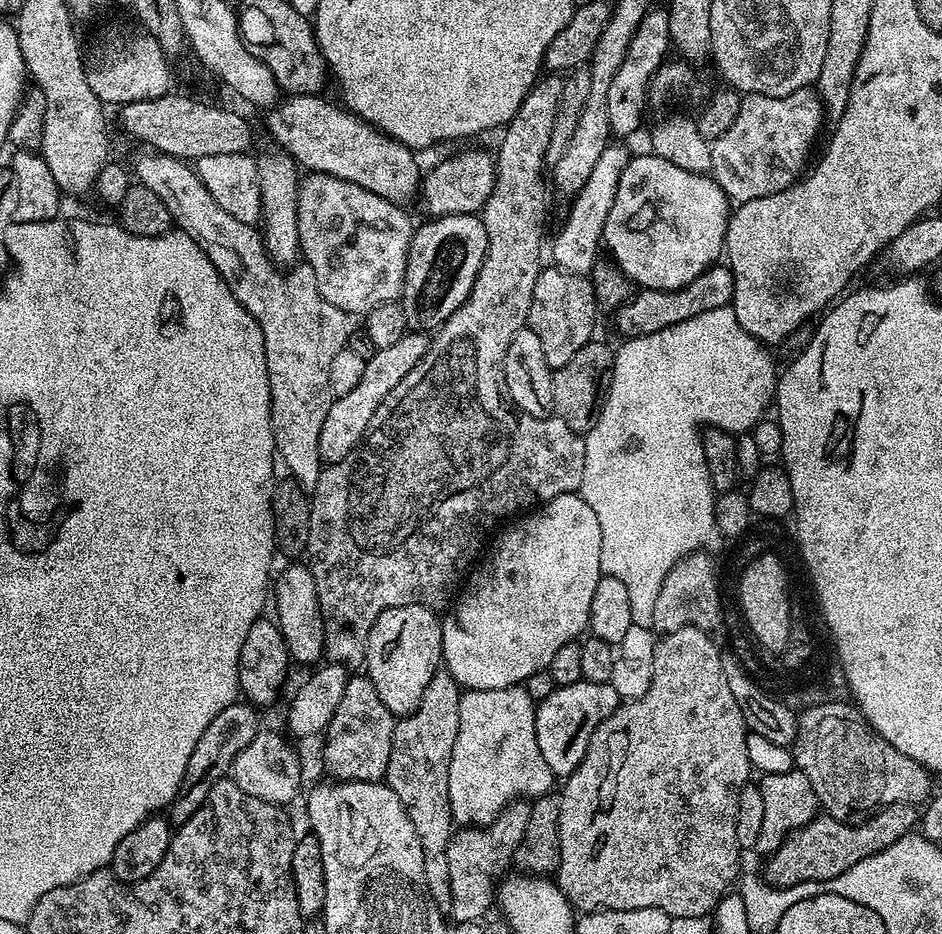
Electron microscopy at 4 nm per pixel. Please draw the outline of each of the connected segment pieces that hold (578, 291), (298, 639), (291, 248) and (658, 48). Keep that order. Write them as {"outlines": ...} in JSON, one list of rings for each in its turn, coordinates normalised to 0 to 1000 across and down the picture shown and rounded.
{"outlines":[[[[589,285],[574,286],[571,302],[567,302],[567,319],[563,323],[559,350],[571,358],[580,388],[587,396],[601,392],[618,370],[630,363],[633,351],[633,309],[624,296],[610,296]]],[[[306,602],[301,609],[291,617],[291,663],[297,671],[299,683],[306,693],[307,703],[318,711],[335,713],[345,706],[344,667],[338,645],[338,627],[333,627],[333,615],[323,602]]],[[[289,156],[286,163],[275,164],[274,199],[278,208],[278,252],[285,275],[294,285],[310,285],[320,273],[316,251],[316,210],[321,192],[314,170],[296,156]]],[[[696,6],[677,25],[669,41],[669,49],[665,54],[660,71],[657,72],[656,79],[653,80],[652,88],[644,97],[644,121],[648,122],[648,139],[651,147],[671,146],[678,139],[679,132],[684,128],[684,116],[689,115],[688,92],[692,89],[701,70],[706,67],[710,59],[708,56],[711,56],[712,51],[711,19],[704,7]]]]}

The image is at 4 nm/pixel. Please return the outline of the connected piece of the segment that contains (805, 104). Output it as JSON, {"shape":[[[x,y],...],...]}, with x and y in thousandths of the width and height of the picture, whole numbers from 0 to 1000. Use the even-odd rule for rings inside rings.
{"shape":[[[865,93],[843,96],[843,101],[833,103],[791,102],[779,135],[766,148],[755,151],[754,187],[766,199],[774,215],[782,219],[826,208],[850,192],[854,175],[866,154],[870,132],[876,128],[875,113]]]}

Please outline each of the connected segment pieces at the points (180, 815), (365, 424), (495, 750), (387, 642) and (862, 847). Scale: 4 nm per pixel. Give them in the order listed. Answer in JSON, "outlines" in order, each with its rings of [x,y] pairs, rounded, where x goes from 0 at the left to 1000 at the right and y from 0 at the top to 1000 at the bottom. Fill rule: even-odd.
{"outlines":[[[[252,752],[240,756],[240,760],[231,763],[227,773],[219,777],[214,790],[210,790],[210,799],[206,799],[206,807],[202,807],[202,816],[197,816],[197,829],[189,850],[177,866],[177,877],[184,883],[193,883],[202,877],[215,863],[226,842],[245,828],[248,812],[257,807],[257,803],[261,803],[273,784],[277,783],[276,767],[272,762],[275,761],[269,755]]],[[[434,353],[418,370],[398,374],[398,377],[389,384],[389,396],[384,396],[384,406],[381,407],[380,413],[372,418],[372,422],[363,422],[354,427],[350,439],[346,443],[346,452],[342,452],[342,466],[338,469],[338,482],[340,483],[341,494],[345,498],[359,495],[367,490],[382,475],[383,469],[389,465],[393,456],[393,448],[406,435],[410,422],[439,396],[439,392],[452,379],[455,361],[449,355],[438,355]]],[[[556,734],[496,738],[486,756],[486,790],[478,812],[476,845],[480,877],[488,884],[524,880],[540,861],[553,854],[581,852],[587,847],[584,820],[571,803],[567,782],[570,751]]],[[[443,647],[418,649],[401,657],[391,680],[385,714],[393,730],[397,730],[397,739],[401,739],[401,747],[406,747],[406,756],[416,767],[424,769],[442,762],[452,734],[456,734],[456,726],[468,718],[471,700],[468,667],[460,652]]],[[[943,861],[913,882],[895,882],[881,873],[867,872],[863,878],[856,880],[856,884],[837,894],[834,901],[830,901],[830,906],[826,906],[826,910],[822,910],[818,916],[810,922],[809,937],[822,951],[838,951],[844,946],[865,942],[878,944],[890,940],[890,936],[902,931],[902,927],[915,923],[915,919],[924,919],[924,914],[932,914],[932,910],[941,910],[941,906],[949,906],[953,897],[965,894],[973,882],[975,865],[971,861]]]]}

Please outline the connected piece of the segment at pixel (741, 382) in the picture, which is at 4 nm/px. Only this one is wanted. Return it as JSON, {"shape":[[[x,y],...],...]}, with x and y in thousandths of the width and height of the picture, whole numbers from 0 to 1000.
{"shape":[[[776,328],[771,330],[763,330],[762,332],[749,332],[749,336],[741,336],[737,340],[728,340],[728,345],[720,345],[720,349],[711,349],[707,353],[699,353],[694,358],[686,358],[685,360],[673,360],[661,365],[662,369],[659,373],[655,372],[652,377],[652,384],[650,387],[650,407],[645,410],[645,423],[641,430],[641,437],[637,440],[637,446],[633,449],[633,454],[624,461],[620,467],[620,481],[622,482],[622,499],[620,500],[620,511],[616,517],[615,530],[619,531],[620,536],[626,542],[626,546],[631,546],[631,550],[635,555],[635,563],[639,563],[639,593],[637,594],[637,610],[640,616],[648,619],[656,619],[656,623],[660,623],[665,627],[665,633],[669,636],[669,662],[672,669],[676,673],[686,672],[686,675],[692,672],[694,666],[694,649],[699,646],[699,632],[703,632],[703,623],[707,619],[707,615],[712,608],[732,591],[740,589],[751,588],[751,582],[765,581],[766,575],[762,566],[760,566],[760,556],[758,555],[758,546],[760,545],[760,532],[762,530],[761,524],[756,520],[756,513],[754,512],[754,503],[752,502],[752,496],[747,489],[747,473],[745,470],[745,459],[751,456],[752,458],[765,458],[769,463],[775,463],[778,465],[794,465],[797,464],[798,457],[809,449],[812,444],[811,441],[816,440],[817,434],[821,431],[824,423],[824,408],[826,406],[826,394],[820,391],[820,381],[814,372],[808,369],[806,364],[803,364],[796,358],[792,358],[792,353],[788,353],[788,349],[783,345],[783,340],[779,336],[779,332]]]}

